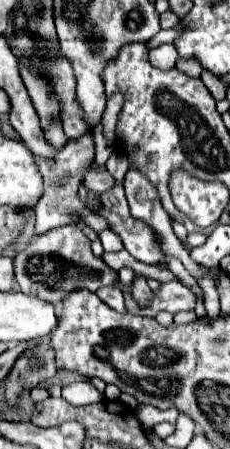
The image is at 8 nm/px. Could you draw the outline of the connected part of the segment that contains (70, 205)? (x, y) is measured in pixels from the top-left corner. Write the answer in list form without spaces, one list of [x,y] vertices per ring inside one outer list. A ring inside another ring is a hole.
[[[85,135],[85,139],[81,139],[79,143],[67,143],[57,153],[57,163],[53,163],[53,167],[49,167],[49,163],[45,163],[45,159],[37,159],[37,165],[41,167],[41,175],[45,181],[45,195],[41,197],[41,203],[37,203],[37,207],[35,207],[35,217],[37,217],[35,233],[45,233],[59,225],[81,223],[79,213],[83,209],[83,203],[79,201],[77,191],[79,191],[81,179],[85,175],[85,167],[89,165],[89,161],[93,157],[95,157],[93,135]]]

